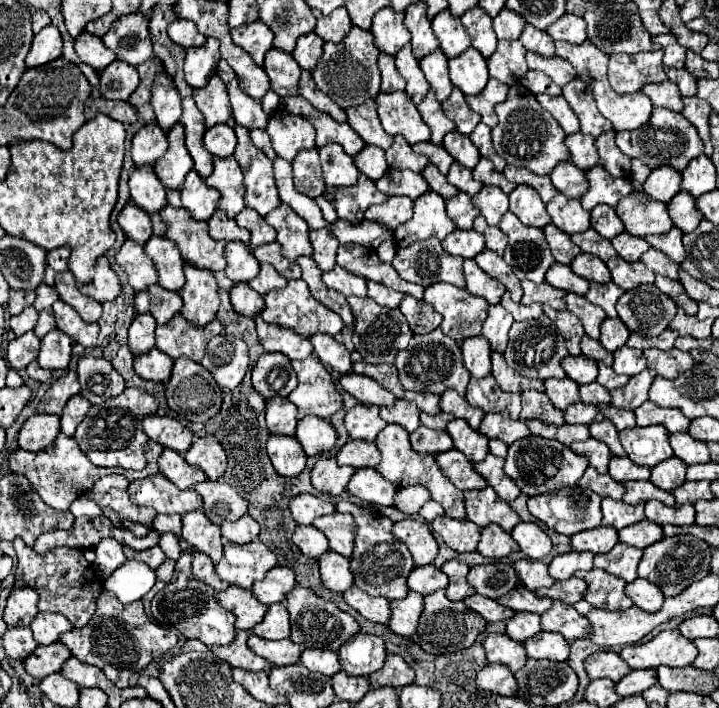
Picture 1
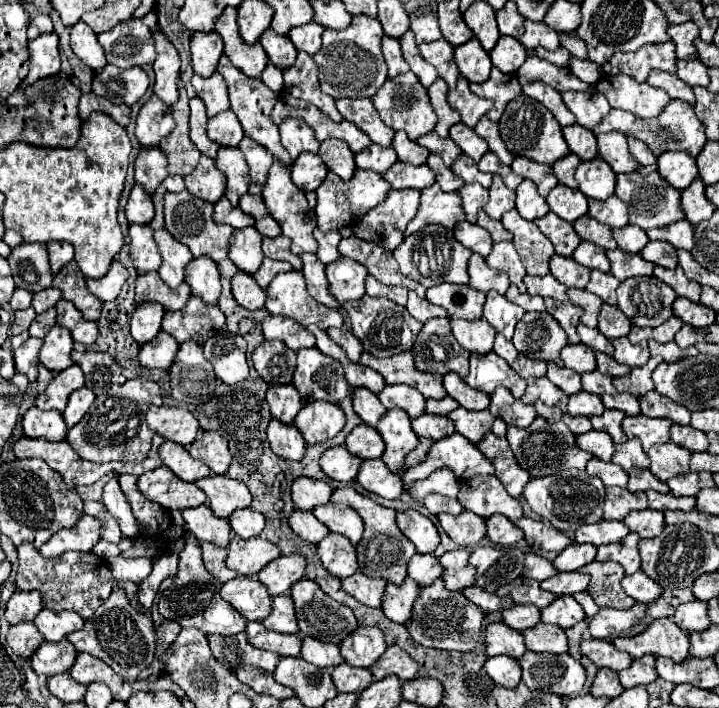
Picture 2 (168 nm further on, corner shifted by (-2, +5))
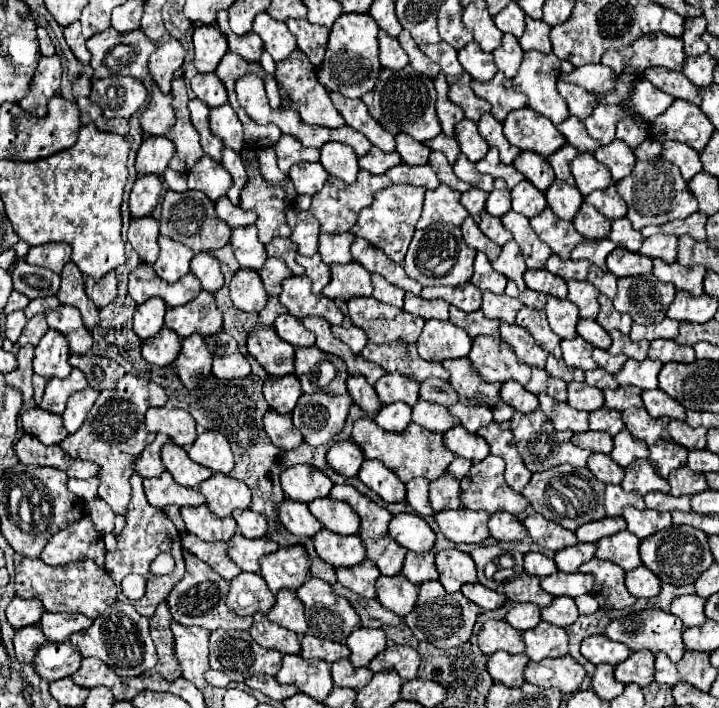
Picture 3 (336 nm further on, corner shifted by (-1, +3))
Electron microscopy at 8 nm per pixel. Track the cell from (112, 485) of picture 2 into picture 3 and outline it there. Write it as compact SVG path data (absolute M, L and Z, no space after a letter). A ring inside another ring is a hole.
M123 375L113 391L101 391L95 405L91 407L85 423L73 435L67 435L59 445L67 455L83 461L93 461L101 465L99 471L99 497L113 509L115 515L127 515L127 505L131 499L129 477L133 475L135 457L155 439L143 423L143 415L151 407L163 407L167 403L165 391L147 379L135 375Z

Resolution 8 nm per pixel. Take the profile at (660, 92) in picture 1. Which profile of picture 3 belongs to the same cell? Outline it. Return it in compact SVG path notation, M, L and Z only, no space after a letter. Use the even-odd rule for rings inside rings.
M651 67L643 73L643 77L661 91L673 95L675 99L683 99L699 105L699 89L683 73L673 73L667 71L665 67Z

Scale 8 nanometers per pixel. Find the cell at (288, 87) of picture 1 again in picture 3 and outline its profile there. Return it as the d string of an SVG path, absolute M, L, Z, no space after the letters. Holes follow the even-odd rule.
M259 13L253 23L253 31L263 39L265 51L275 59L283 61L295 51L295 37L283 21L271 19L267 13Z

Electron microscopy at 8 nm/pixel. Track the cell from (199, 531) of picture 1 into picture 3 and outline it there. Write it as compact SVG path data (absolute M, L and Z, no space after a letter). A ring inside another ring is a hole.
M207 505L183 507L181 515L187 525L187 531L197 535L201 541L229 541L237 531L237 523L233 517L219 519L209 511Z

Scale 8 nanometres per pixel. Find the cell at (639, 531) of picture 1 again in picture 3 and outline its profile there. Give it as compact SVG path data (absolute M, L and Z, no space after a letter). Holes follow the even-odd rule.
M627 507L623 511L623 517L627 521L627 529L635 533L639 539L645 539L655 531L661 531L671 525L671 513L659 513L653 509L639 511L635 507Z

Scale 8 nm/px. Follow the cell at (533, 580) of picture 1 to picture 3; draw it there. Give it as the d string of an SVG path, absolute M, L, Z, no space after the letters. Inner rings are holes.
M527 553L525 555L525 573L535 577L547 577L557 573L557 565L551 557L543 553Z

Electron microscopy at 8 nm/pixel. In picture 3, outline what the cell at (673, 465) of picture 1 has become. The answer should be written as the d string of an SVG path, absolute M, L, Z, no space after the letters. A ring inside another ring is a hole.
M673 441L655 443L655 445L649 447L649 451L651 451L649 459L651 459L655 471L657 471L663 479L667 479L675 469L683 467L683 465L687 463L687 455L689 455L687 449L683 449L681 445L673 443Z

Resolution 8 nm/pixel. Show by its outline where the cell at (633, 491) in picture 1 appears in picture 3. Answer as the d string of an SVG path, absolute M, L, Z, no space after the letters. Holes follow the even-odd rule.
M639 459L639 461L631 463L631 465L625 469L625 479L623 479L621 487L623 487L625 491L637 491L637 493L641 493L641 495L651 493L651 491L669 493L667 481L657 475L657 471L655 471L653 465L649 463L649 459Z

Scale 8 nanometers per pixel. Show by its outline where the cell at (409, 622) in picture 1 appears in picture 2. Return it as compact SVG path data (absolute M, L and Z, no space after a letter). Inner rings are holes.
M410 577L404 579L404 585L386 585L382 611L394 623L408 623L412 615L412 605L420 595L420 585Z

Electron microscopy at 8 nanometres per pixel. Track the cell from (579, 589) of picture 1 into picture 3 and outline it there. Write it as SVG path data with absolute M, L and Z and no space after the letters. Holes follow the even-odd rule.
M555 573L549 577L541 579L541 589L559 597L559 595L567 595L567 597L579 597L585 593L591 593L593 587L593 575L587 573Z

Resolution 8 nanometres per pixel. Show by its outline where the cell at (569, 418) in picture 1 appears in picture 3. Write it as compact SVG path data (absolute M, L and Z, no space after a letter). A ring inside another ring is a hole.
M569 383L569 405L581 411L597 411L603 407L603 393L597 387L589 387L587 383Z

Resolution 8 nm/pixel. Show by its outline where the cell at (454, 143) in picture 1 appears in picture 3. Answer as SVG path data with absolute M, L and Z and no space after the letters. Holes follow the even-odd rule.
M463 119L457 123L455 127L455 139L459 141L461 145L461 151L467 155L469 161L479 161L483 155L487 155L489 151L489 145L487 141L479 135L477 131L477 125L469 119Z

